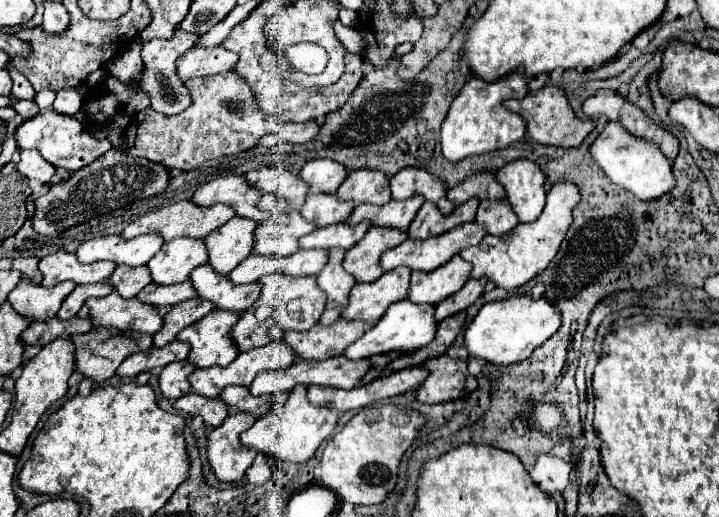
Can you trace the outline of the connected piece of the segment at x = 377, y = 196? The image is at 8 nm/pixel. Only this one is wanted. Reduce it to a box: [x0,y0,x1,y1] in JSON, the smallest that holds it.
[337,169,391,205]

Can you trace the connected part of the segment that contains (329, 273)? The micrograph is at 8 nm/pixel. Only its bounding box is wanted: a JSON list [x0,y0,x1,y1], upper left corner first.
[317,249,357,325]

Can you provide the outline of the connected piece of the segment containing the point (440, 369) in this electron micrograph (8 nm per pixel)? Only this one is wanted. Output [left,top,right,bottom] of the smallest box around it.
[417,353,477,403]

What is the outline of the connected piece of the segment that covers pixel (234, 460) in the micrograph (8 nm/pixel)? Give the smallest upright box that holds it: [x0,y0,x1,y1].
[209,413,257,481]

